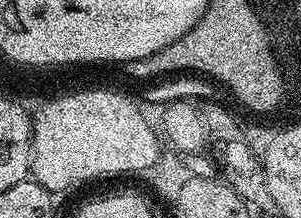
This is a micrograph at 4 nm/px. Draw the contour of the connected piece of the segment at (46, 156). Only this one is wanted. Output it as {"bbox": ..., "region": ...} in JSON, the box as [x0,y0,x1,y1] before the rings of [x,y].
{"bbox":[36,87,155,194],"region":[[[87,87],[87,92],[75,96],[65,94],[57,103],[50,103],[38,116],[37,124],[37,174],[36,184],[44,186],[51,194],[66,192],[77,184],[98,180],[101,176],[118,176],[121,172],[140,173],[142,165],[149,164],[154,156],[155,135],[139,119],[134,107],[123,99],[124,92],[112,93]]]}

